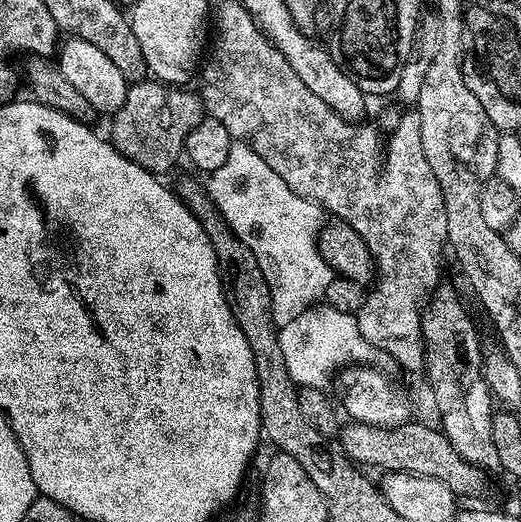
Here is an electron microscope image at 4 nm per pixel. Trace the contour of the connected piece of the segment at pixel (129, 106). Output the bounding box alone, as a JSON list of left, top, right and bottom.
[108,79,206,175]

